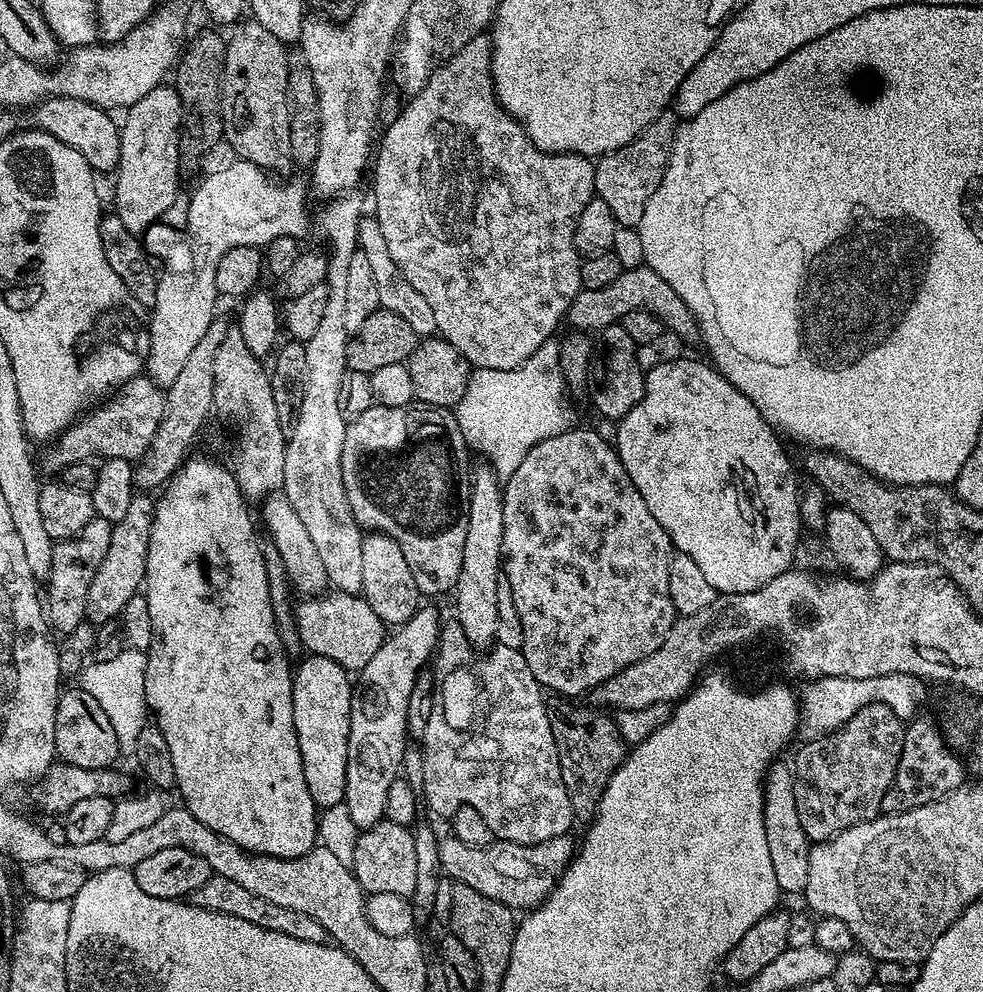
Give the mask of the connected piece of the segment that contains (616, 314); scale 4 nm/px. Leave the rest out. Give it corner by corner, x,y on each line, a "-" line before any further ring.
646,266
625,268
610,282
610,286
602,286
602,290
584,288
574,298
568,308
567,323
572,323
577,333
599,334
612,324
619,324
626,314
631,312
649,312
658,318
665,329
678,334
686,342
697,339
698,329
696,319
690,314
686,302
678,298
678,293
663,280
659,274
654,274

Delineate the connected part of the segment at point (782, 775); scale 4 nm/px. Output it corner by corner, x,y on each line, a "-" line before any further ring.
775,763
765,776
763,824
766,826
766,844
774,867
775,881
781,893
798,896
809,881
809,850
812,844
798,819
793,792
795,777
789,767
787,769
780,763

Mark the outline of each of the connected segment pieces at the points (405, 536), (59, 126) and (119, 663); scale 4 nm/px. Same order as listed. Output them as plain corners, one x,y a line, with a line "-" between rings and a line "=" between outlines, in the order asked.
377,403
366,414
351,421
345,430
345,444
342,446
341,469
344,471
346,498
349,499
350,510
360,527
369,533
381,532
384,536
394,538
398,546
402,546
402,554
406,554
406,562
410,562
410,570
414,574
414,582
418,582
418,590
425,597
440,596
443,592
451,593
458,582
458,574
462,570
462,546
466,546
466,522
470,514
470,490
472,489
472,472
468,468
470,449
464,441
462,430
458,430
455,411
446,408
430,408
427,406
393,406
=
52,96
49,100
43,100
35,105
31,113
32,120
39,131
58,138
58,142
66,142
92,168
93,173
111,173
120,161
120,129
117,121
112,121
107,111
90,102
82,102
78,98
66,98
65,96
=
125,647
124,652
118,654
118,658
97,659
95,663
89,663
81,671
78,677
79,687
84,688
86,694
91,694
102,706
104,713
110,717
110,723
114,726
114,735
118,738
121,757
132,758
135,754
138,734
142,733
144,726
150,720
146,702
147,655
139,652
137,648

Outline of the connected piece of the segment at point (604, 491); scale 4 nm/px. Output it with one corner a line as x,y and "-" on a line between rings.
573,426
567,432
538,442
538,446
534,446
534,450
530,450
530,454
522,458
518,470
514,470
514,474
503,481
502,487
502,574
510,578
510,594
514,594
514,607
518,610
518,618
522,618
522,651
526,666
530,666
530,674
534,674
540,687
564,698
577,698
583,692
584,695
591,693
592,689
614,678
614,674
624,668
654,654
654,650
658,650
658,646
666,642
666,636
670,634
670,628
678,618
674,602
670,600
670,562
674,549
666,530
662,530
654,514
650,514
646,502
642,502
642,494
638,494
634,482
630,482
615,447
609,441
607,444
598,433

